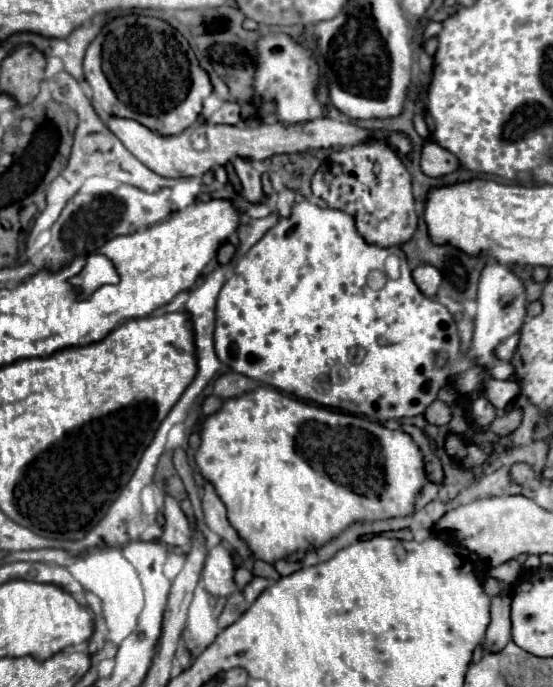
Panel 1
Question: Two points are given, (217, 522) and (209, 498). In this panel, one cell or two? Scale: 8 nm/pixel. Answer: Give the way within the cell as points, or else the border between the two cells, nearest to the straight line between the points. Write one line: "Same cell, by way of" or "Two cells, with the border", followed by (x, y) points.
Same cell, by way of (212, 510)

